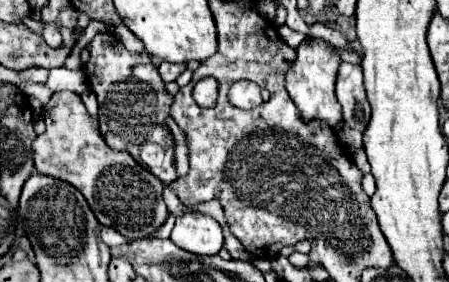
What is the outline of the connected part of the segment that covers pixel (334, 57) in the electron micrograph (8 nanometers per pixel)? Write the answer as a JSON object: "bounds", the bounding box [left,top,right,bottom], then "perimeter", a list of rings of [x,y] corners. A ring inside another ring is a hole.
{"bounds":[286,40,342,128],"perimeter":[[[324,40],[302,42],[296,48],[296,54],[298,56],[286,74],[286,90],[292,102],[296,104],[304,120],[322,120],[330,128],[336,128],[338,124],[342,124],[342,110],[334,96],[334,82],[336,82],[336,72],[340,64],[338,54]]]}

